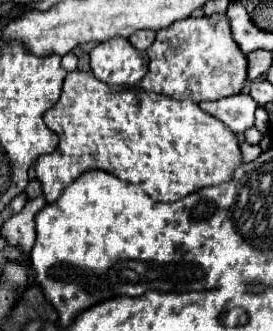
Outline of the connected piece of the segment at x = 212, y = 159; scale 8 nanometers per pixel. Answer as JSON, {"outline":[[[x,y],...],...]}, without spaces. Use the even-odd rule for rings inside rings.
{"outline":[[[75,70],[67,74],[59,102],[45,112],[43,120],[59,136],[57,150],[41,156],[35,164],[47,202],[55,202],[61,192],[87,170],[105,170],[131,184],[141,184],[141,188],[157,202],[175,202],[199,188],[231,180],[235,168],[243,162],[237,136],[221,120],[203,112],[195,102],[171,100],[143,90],[139,96],[139,90],[127,92],[125,88],[111,88],[89,72]]]}

